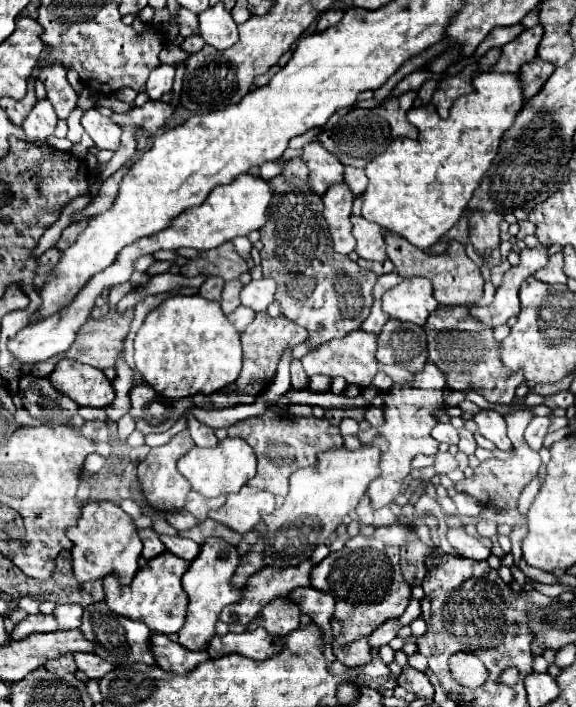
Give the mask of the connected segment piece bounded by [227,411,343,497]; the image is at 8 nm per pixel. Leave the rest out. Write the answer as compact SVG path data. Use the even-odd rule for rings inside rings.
M267 411L261 417L251 417L235 423L227 429L231 437L243 437L255 449L259 459L257 477L249 481L251 487L269 491L273 495L287 495L289 475L297 469L314 467L317 463L317 453L343 445L343 435L339 427L331 425L325 417L293 417L293 415L277 415Z

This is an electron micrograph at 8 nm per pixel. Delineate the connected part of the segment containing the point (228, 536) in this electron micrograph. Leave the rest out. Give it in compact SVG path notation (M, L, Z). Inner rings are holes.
M205 519L201 523L197 523L195 527L191 529L185 529L185 531L179 531L181 537L189 537L193 539L195 543L203 545L207 539L211 537L219 537L223 541L227 541L229 545L237 545L241 541L241 535L239 533L233 533L231 529L227 529L225 525L219 525L215 519Z

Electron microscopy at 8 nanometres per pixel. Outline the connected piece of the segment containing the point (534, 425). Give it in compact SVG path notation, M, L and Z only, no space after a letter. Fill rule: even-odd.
M533 417L529 427L525 429L525 441L531 449L539 451L541 449L541 443L543 443L543 437L547 435L547 429L549 429L549 419L547 417Z

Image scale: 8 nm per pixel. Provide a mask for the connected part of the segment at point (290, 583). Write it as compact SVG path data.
M303 561L301 565L287 569L263 567L261 573L255 573L255 577L247 581L243 587L243 601L239 601L239 605L233 605L231 611L237 617L253 619L259 609L263 609L273 599L287 597L297 587L307 587L311 567L311 561Z

